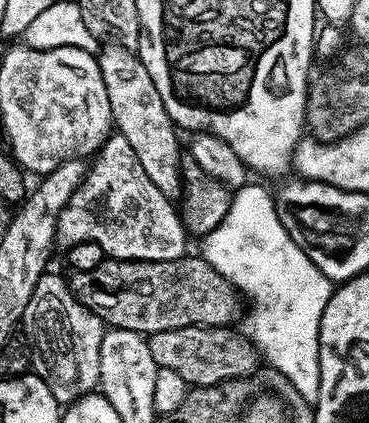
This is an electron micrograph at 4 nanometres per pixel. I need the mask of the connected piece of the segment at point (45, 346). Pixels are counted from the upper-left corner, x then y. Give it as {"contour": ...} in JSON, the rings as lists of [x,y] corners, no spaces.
{"contour":[[[49,270],[39,278],[20,327],[33,348],[32,371],[47,382],[47,390],[51,390],[58,404],[74,404],[100,385],[99,350],[106,329],[100,318],[77,301],[64,275],[56,276]]]}

